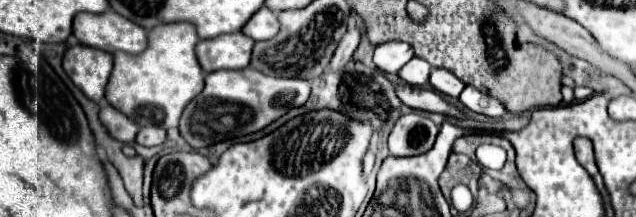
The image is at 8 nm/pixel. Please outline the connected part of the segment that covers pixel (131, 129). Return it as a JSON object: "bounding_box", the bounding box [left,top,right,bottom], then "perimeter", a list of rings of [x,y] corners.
{"bounding_box":[100,105,140,143],"perimeter":[[[104,105],[102,111],[100,111],[100,121],[104,123],[104,127],[108,129],[108,133],[122,141],[122,143],[134,143],[136,141],[136,135],[140,131],[140,127],[128,119],[124,113],[116,111],[112,105]]]}

